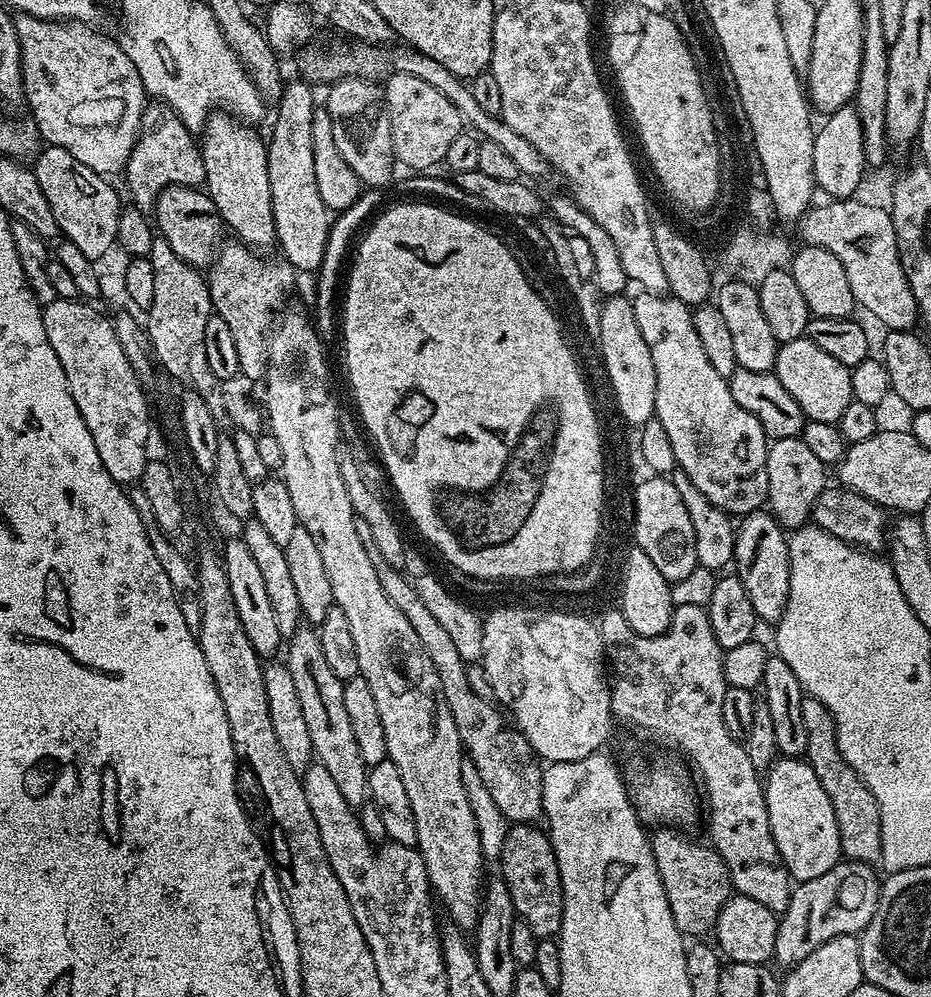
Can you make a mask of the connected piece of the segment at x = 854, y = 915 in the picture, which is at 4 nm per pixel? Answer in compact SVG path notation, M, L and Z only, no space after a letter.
M844 860L841 863L835 864L830 870L826 870L826 874L822 874L822 878L810 878L810 882L799 882L792 889L792 897L786 906L786 910L779 913L778 919L780 925L778 926L778 938L774 942L774 960L775 963L780 963L784 970L794 968L798 962L802 962L814 950L818 950L818 946L822 946L826 942L830 942L839 936L856 936L864 931L864 927L870 922L870 918L874 918L874 910L878 906L878 898L880 897L880 885L882 883L881 877L876 877L877 869L871 864L859 864L856 860Z

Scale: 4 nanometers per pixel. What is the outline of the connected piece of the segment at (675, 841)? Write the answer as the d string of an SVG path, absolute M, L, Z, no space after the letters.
M671 826L657 827L650 839L654 862L666 890L666 902L670 902L670 914L674 914L680 935L685 938L707 937L704 935L715 929L722 906L734 892L726 862L722 862L715 848L707 843L699 844Z

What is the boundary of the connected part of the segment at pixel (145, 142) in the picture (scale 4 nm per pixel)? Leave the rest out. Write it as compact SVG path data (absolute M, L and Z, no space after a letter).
M149 103L140 119L140 133L136 136L132 153L122 173L123 179L128 179L128 192L132 195L131 203L142 211L151 213L155 209L158 194L163 188L168 188L171 184L195 188L204 184L205 174L206 166L202 162L200 146L194 133L178 118L178 114L174 114L174 110L168 104Z

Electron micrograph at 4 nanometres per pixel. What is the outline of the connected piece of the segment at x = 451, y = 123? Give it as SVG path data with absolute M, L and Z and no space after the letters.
M395 72L387 77L383 89L397 161L412 168L408 170L432 170L435 164L443 165L450 142L462 133L462 117L454 102L450 102L446 94L434 90L434 86L422 82L422 78L414 78L414 74Z

